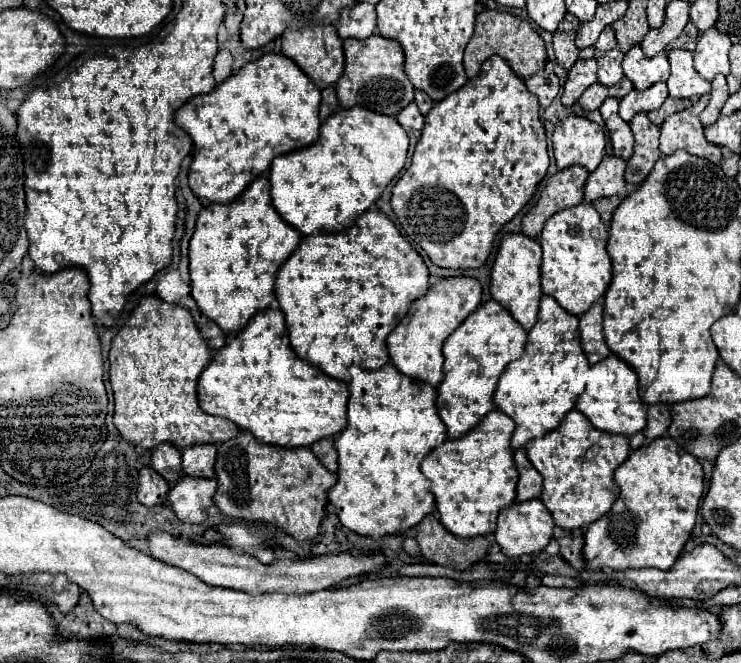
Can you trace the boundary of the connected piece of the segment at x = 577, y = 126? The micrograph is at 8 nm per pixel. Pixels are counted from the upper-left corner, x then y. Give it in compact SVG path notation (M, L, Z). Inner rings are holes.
M567 116L553 130L553 150L559 170L581 164L593 172L605 154L605 132L585 116Z

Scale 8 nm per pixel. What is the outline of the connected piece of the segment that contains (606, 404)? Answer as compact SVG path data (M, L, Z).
M611 354L607 360L601 360L599 364L589 363L589 374L587 374L587 388L583 396L579 396L575 408L583 412L589 422L611 434L623 434L633 436L635 432L645 428L647 422L647 406L641 402L639 388L637 388L637 374L631 370L629 364L619 360L619 356Z

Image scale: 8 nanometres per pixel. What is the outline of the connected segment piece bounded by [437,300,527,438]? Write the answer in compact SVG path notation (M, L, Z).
M489 300L471 312L443 344L443 382L437 386L437 412L447 426L449 438L459 438L479 424L479 420L495 408L493 392L505 366L521 358L527 332L511 318L511 314Z

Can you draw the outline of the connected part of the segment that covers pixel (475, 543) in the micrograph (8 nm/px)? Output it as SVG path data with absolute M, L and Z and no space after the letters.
M427 514L415 526L415 532L415 540L425 560L457 570L467 570L475 564L475 560L483 560L485 550L489 546L483 536L459 538L451 534L433 514Z

